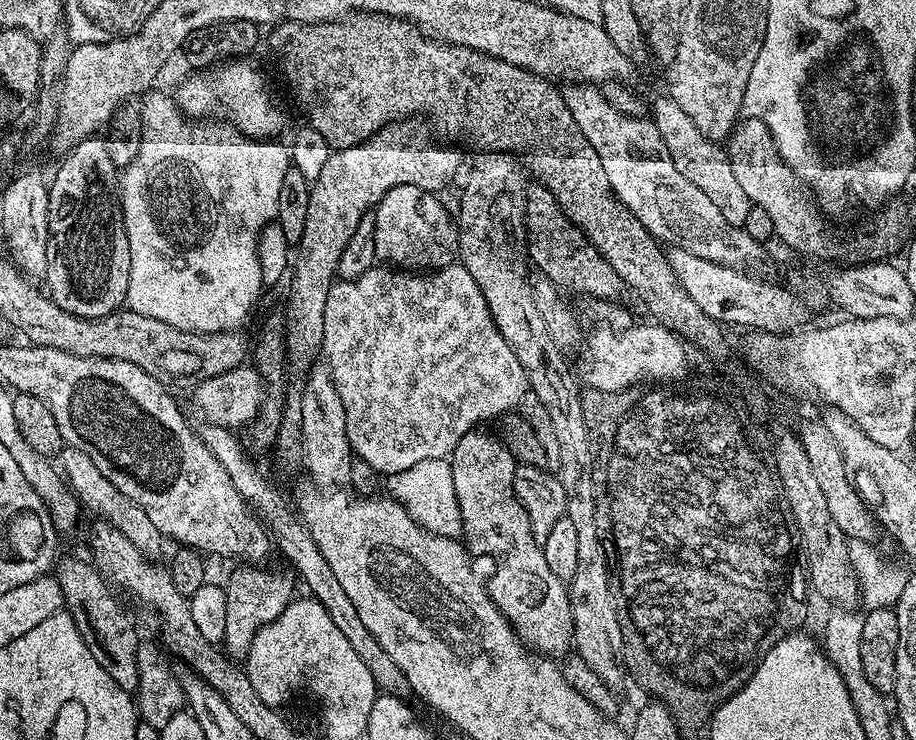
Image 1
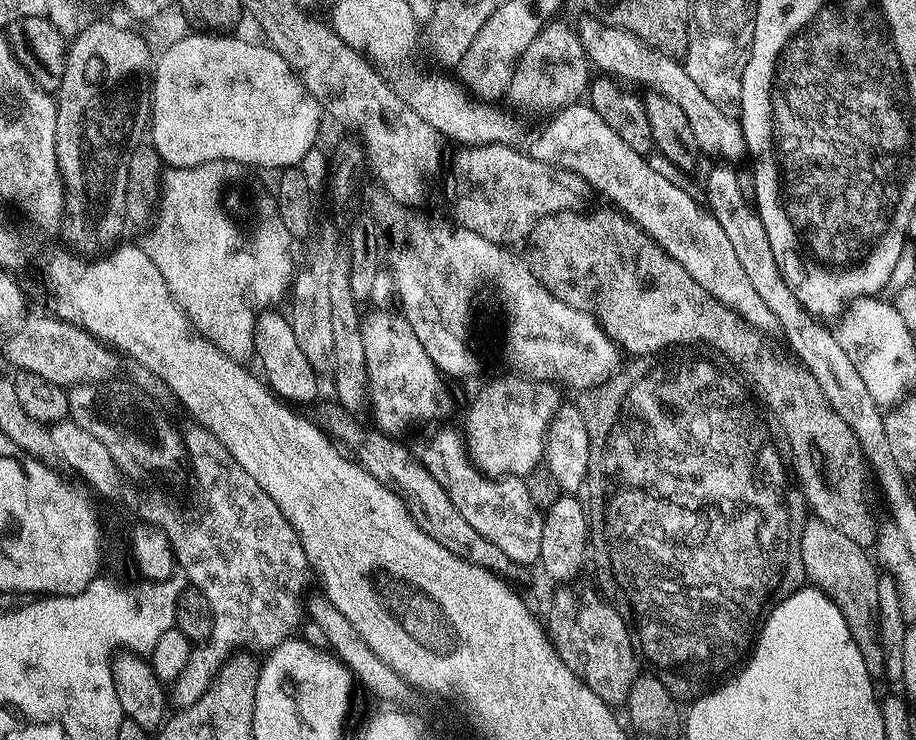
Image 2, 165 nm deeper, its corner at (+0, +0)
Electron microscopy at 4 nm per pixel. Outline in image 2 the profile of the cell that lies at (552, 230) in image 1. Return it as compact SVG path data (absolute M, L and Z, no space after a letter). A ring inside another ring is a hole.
M608 211L612 212L596 212L593 216L584 216L580 212L559 212L542 218L542 222L534 226L526 241L526 247L532 251L527 254L526 260L532 265L532 273L542 282L542 286L546 286L554 298L566 302L566 306L574 306L574 310L582 310L600 321L613 341L623 351L625 348L632 352L628 354L633 357L659 354L673 346L696 346L700 341L717 348L714 350L725 361L730 360L731 367L755 389L758 396L760 391L759 399L763 407L782 429L790 449L794 479L800 485L811 515L846 534L846 538L850 538L850 542L859 548L871 549L878 533L868 513L868 504L864 501L866 461L858 446L858 438L854 438L854 430L850 430L850 426L846 426L846 422L842 422L842 418L838 418L836 411L828 405L814 374L796 362L783 364L772 353L771 346L764 341L767 339L761 333L751 328L732 309L722 306L718 298L706 294L706 290L702 290L702 286L698 286L698 282L694 282L694 278L690 278L690 274L686 274L678 262L671 260L668 253L640 231L623 212Z

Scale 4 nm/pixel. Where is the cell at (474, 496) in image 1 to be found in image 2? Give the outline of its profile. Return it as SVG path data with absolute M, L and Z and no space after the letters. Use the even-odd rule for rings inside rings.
M514 375L489 379L480 392L471 397L472 405L464 416L462 435L466 441L468 456L472 463L488 478L518 476L526 478L535 468L541 467L544 459L544 434L557 405L562 402L557 385L546 380L533 380L527 376L516 378Z

